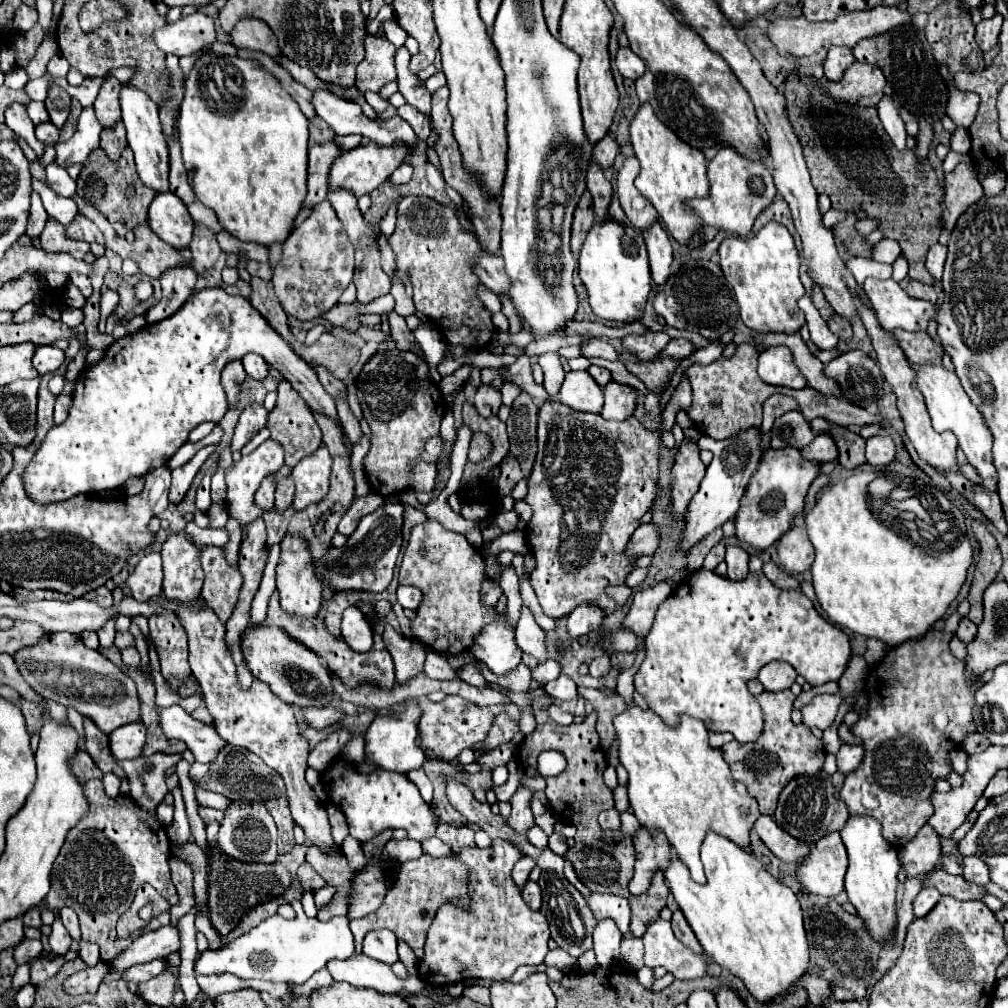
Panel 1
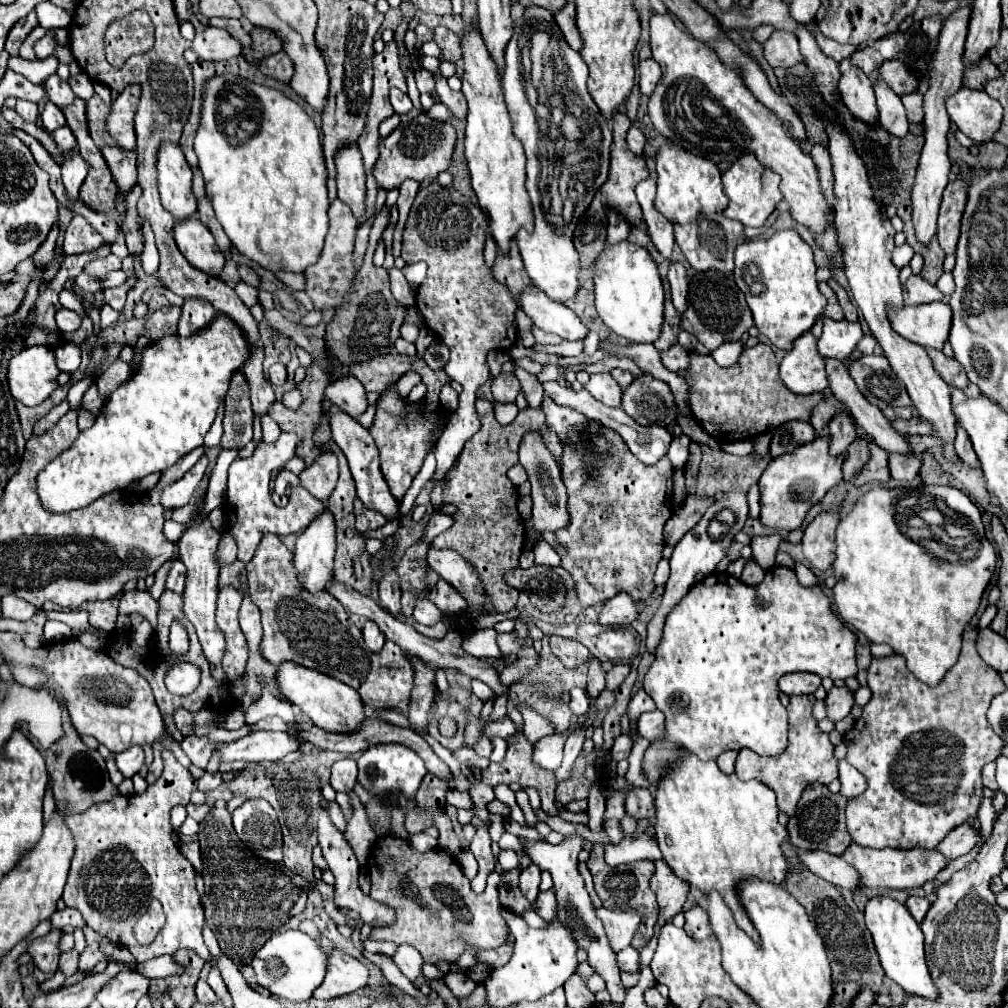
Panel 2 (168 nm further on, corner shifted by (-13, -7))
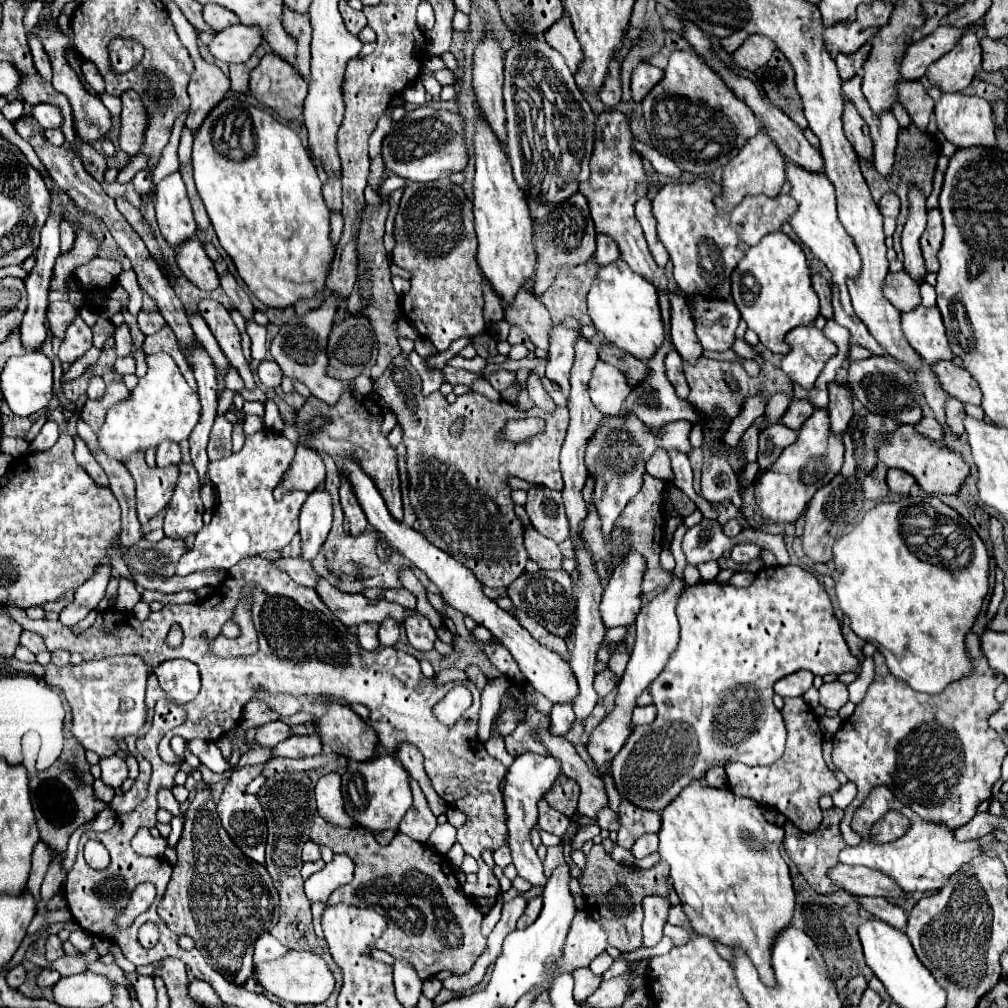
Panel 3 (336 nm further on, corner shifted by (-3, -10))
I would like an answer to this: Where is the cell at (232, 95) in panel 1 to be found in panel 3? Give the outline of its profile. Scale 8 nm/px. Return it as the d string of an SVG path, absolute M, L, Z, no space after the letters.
M223 97L219 101L219 105L215 105L209 111L209 115L205 117L205 121L201 123L201 127L195 135L195 141L193 141L193 173L195 173L199 197L205 205L205 209L207 209L207 215L213 223L213 229L219 237L221 247L233 259L237 273L241 275L241 279L247 283L247 287L255 293L255 297L263 305L267 305L267 307L289 307L289 305L295 305L301 297L313 297L313 293L325 285L325 279L329 275L329 267L331 267L331 261L333 261L333 245L329 241L329 215L327 215L327 207L325 207L323 197L321 197L321 181L317 177L317 167L313 165L307 149L303 147L303 143L299 139L299 135L291 127L279 123L271 113L249 105L247 101L241 101L237 97Z

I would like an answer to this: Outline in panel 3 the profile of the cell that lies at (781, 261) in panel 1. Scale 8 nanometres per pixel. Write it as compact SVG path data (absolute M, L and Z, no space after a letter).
M781 231L765 235L755 247L741 245L741 251L743 259L731 275L733 303L747 327L759 335L759 341L767 349L785 355L789 351L785 335L799 325L811 325L819 315L819 299L811 287L805 253Z

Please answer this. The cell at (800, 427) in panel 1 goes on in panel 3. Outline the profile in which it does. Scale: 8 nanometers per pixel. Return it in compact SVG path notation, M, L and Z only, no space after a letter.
M777 423L777 425L761 431L761 435L759 435L759 457L757 457L761 471L771 467L771 463L775 463L775 459L781 455L781 451L785 447L789 447L795 439L797 439L797 431L785 427L783 423Z

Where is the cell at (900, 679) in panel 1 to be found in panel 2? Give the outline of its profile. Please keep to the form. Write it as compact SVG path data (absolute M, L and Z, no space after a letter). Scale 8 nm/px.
M967 628L959 662L945 674L937 688L917 680L907 670L905 658L899 654L873 658L869 666L869 688L873 698L863 708L853 730L843 736L847 762L863 772L869 784L861 796L847 804L847 829L853 842L867 848L935 848L945 838L945 826L961 826L969 816L977 814L983 800L981 770L987 762L993 762L1005 746L1005 742L993 732L985 714L991 700L1005 690L1005 684L999 672L981 660L975 640L977 630Z

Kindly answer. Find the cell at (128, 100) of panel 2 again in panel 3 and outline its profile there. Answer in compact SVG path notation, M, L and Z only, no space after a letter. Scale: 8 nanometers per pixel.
M125 91L121 95L121 129L119 129L119 147L129 155L137 155L143 143L143 105L135 91Z

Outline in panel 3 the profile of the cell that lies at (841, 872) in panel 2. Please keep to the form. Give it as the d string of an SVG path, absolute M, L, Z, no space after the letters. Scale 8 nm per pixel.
M835 865L827 877L843 891L855 897L901 897L903 891L879 871L855 865Z

